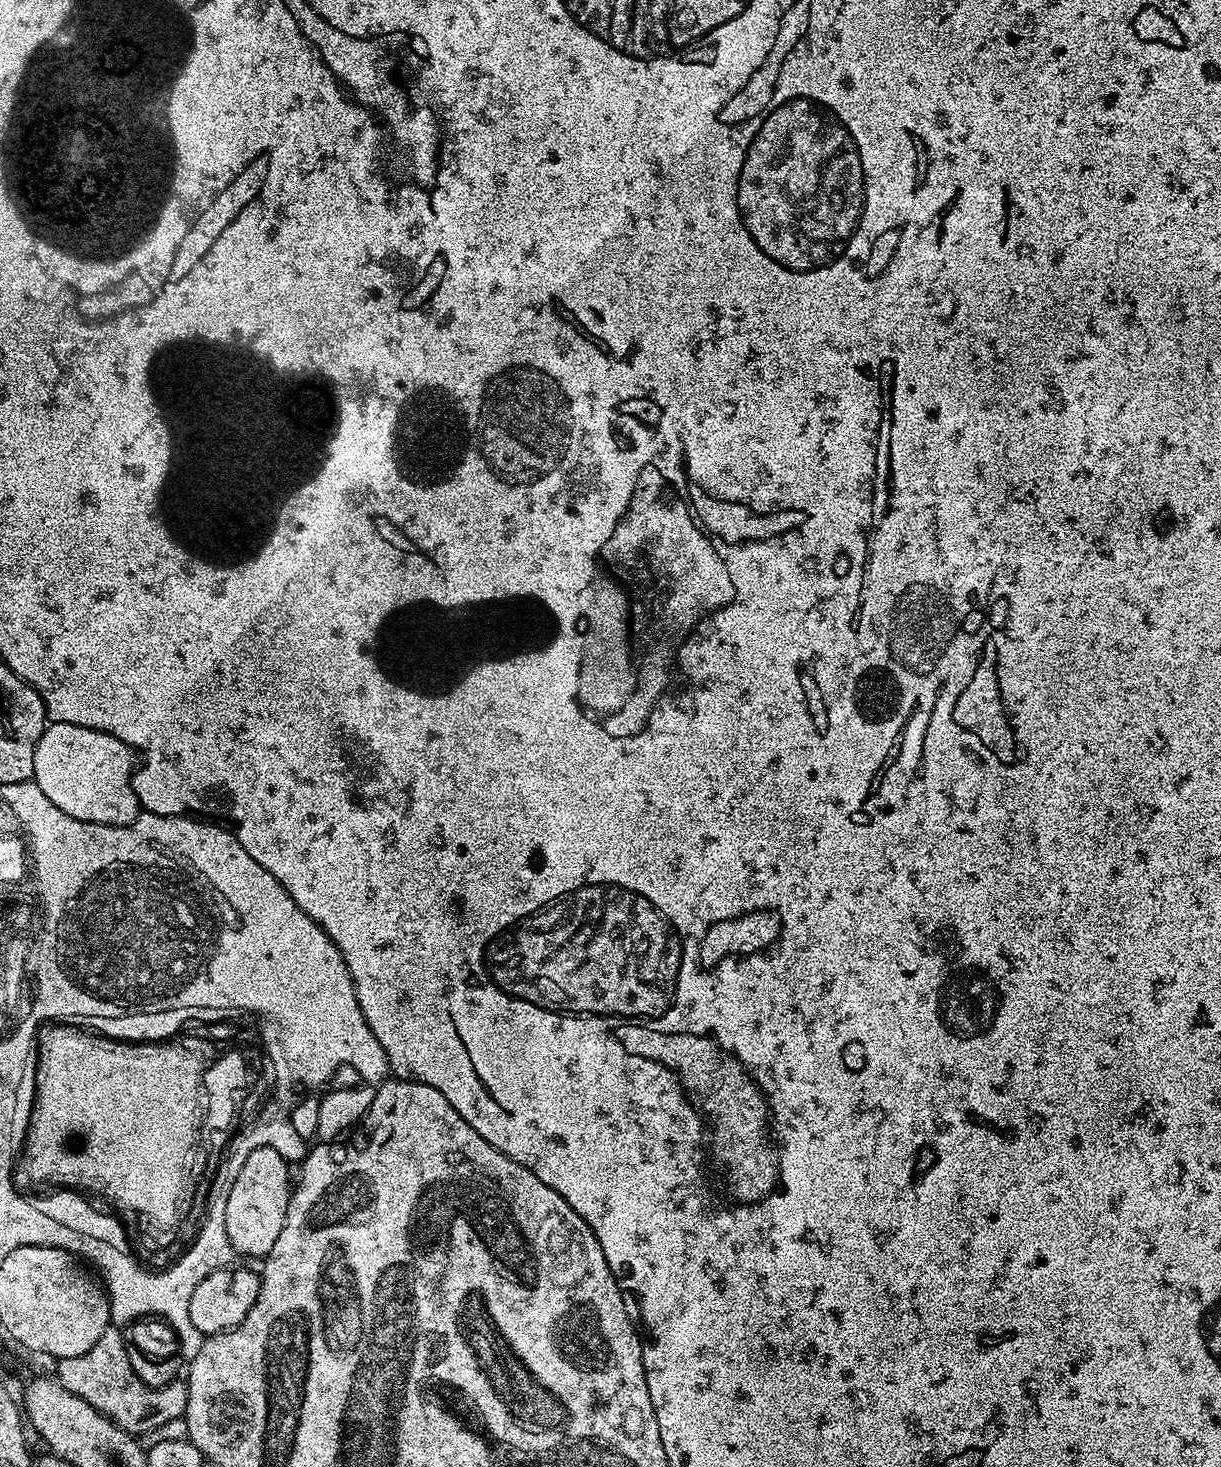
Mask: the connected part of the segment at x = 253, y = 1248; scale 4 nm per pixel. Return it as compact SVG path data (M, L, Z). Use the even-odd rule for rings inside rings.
M259 1147L250 1154L249 1158L246 1158L246 1163L242 1166L242 1171L238 1174L237 1181L234 1182L234 1187L227 1196L224 1211L227 1237L230 1238L233 1251L237 1255L263 1258L273 1249L274 1243L282 1232L291 1196L292 1174L289 1174L288 1168L290 1168L289 1163L273 1147Z

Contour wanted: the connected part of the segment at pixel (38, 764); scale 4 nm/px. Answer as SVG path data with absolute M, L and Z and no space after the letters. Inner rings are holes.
M49 723L35 747L33 780L58 810L65 811L72 818L95 824L126 825L136 820L141 811L132 784L132 774L137 764L133 749L113 735L74 723Z

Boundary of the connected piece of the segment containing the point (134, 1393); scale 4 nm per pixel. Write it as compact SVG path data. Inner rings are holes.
M109 1326L102 1338L86 1350L86 1354L66 1358L55 1366L56 1379L70 1390L70 1394L78 1394L78 1398L90 1402L90 1406L110 1417L127 1432L155 1434L159 1428L166 1426L166 1422L174 1422L174 1418L183 1416L186 1410L188 1386L183 1379L177 1378L166 1386L155 1388L146 1386L146 1382L134 1374L134 1366L130 1366L130 1357L126 1355L124 1334L119 1327Z

